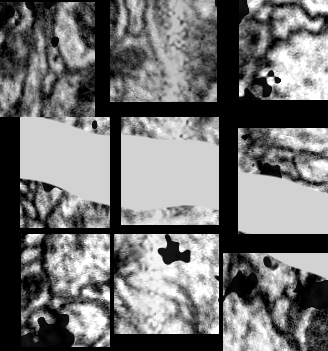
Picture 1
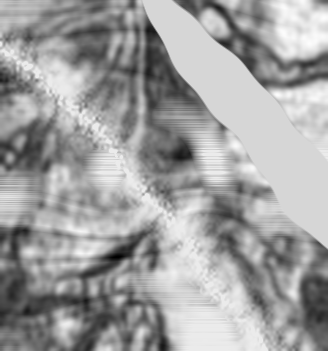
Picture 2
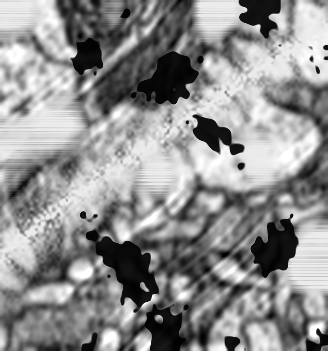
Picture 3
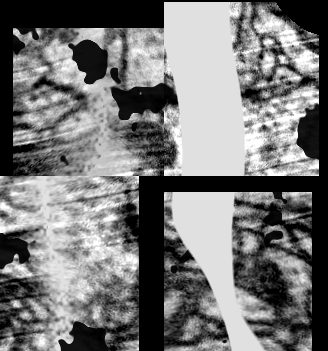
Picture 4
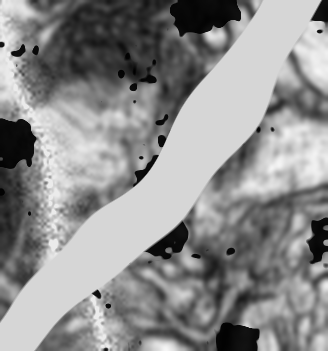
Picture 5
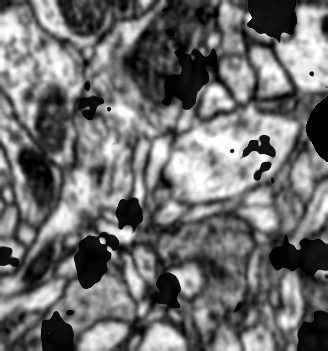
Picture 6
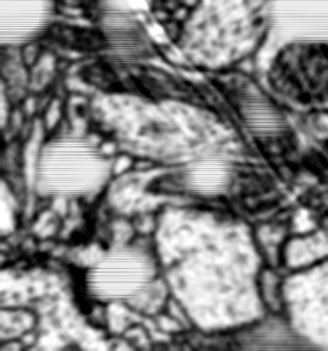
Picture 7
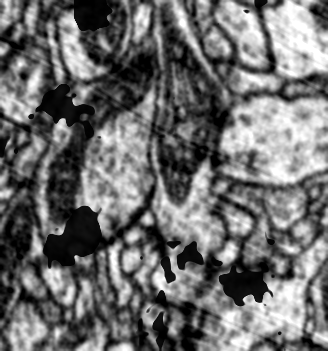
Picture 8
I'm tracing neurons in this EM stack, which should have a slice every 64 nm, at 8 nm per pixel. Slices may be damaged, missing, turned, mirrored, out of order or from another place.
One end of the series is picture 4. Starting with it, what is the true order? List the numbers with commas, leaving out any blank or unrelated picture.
4, 2, 1, 8, 7, 5, 3, 6

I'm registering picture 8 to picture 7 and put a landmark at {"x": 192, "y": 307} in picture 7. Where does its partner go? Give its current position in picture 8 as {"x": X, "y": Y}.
{"x": 303, "y": 171}

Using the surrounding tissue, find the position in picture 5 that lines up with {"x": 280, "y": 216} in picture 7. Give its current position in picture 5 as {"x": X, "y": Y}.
{"x": 206, "y": 54}

